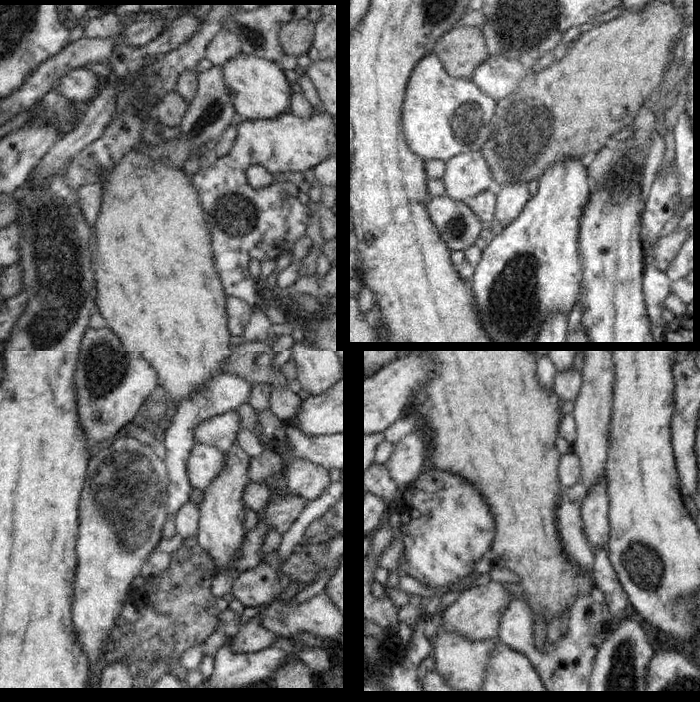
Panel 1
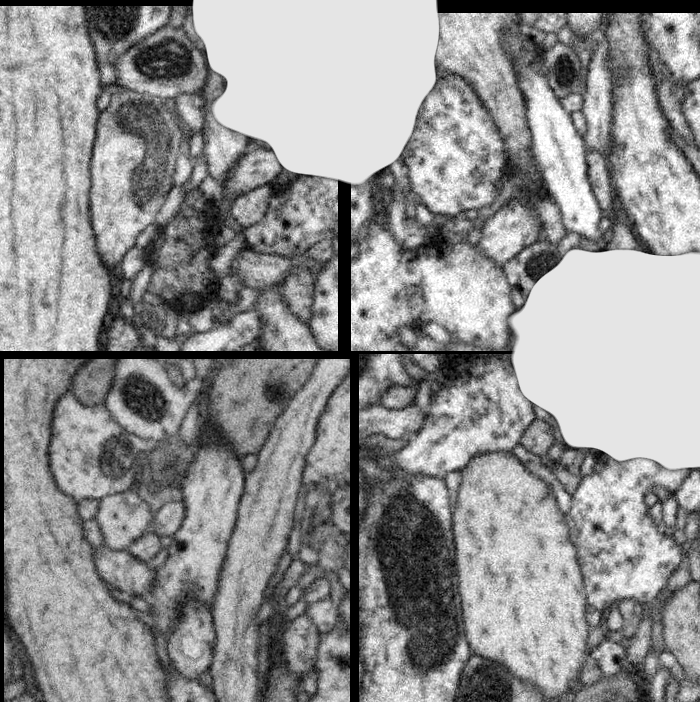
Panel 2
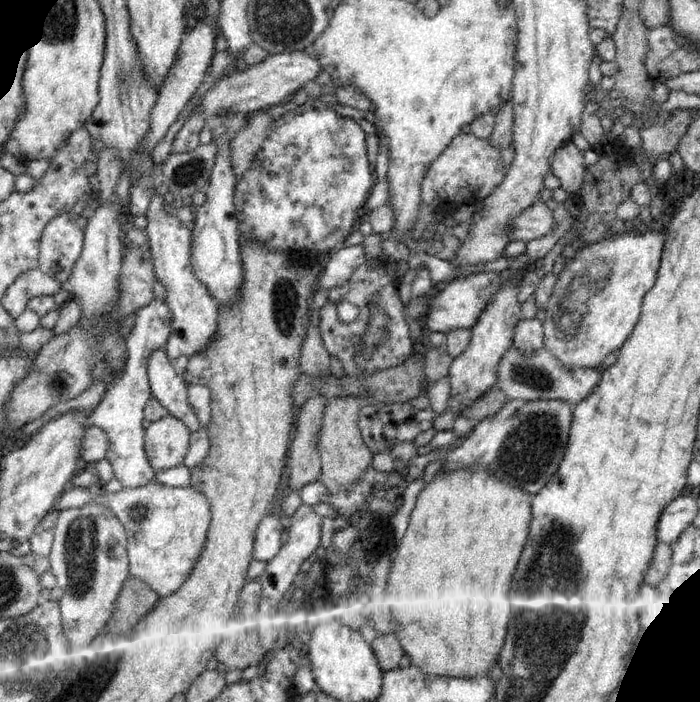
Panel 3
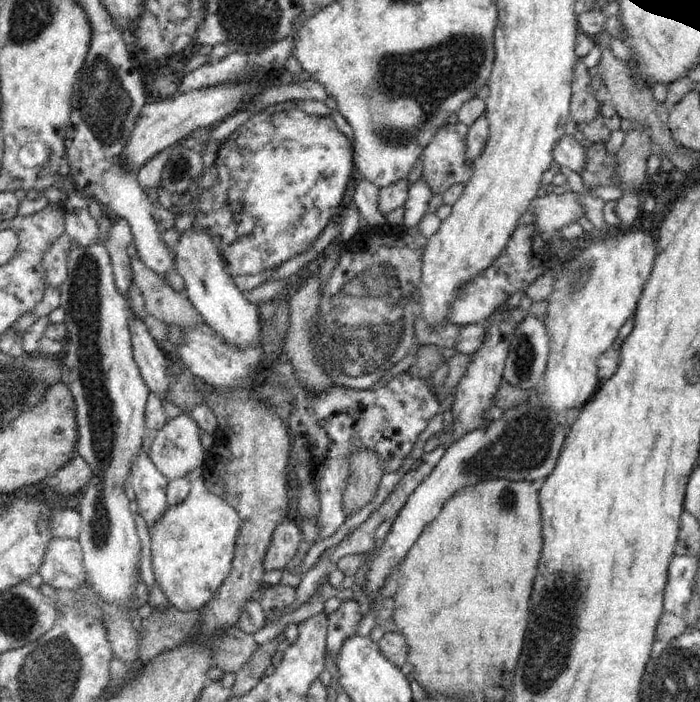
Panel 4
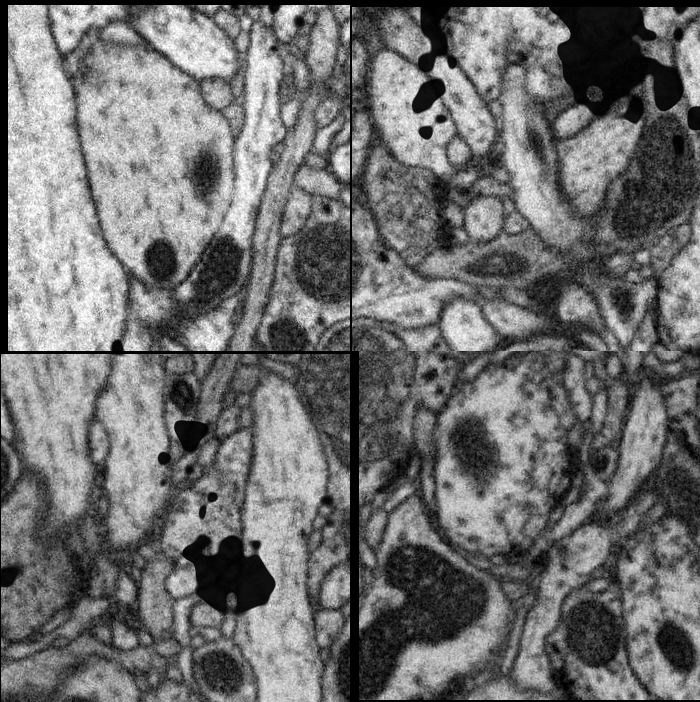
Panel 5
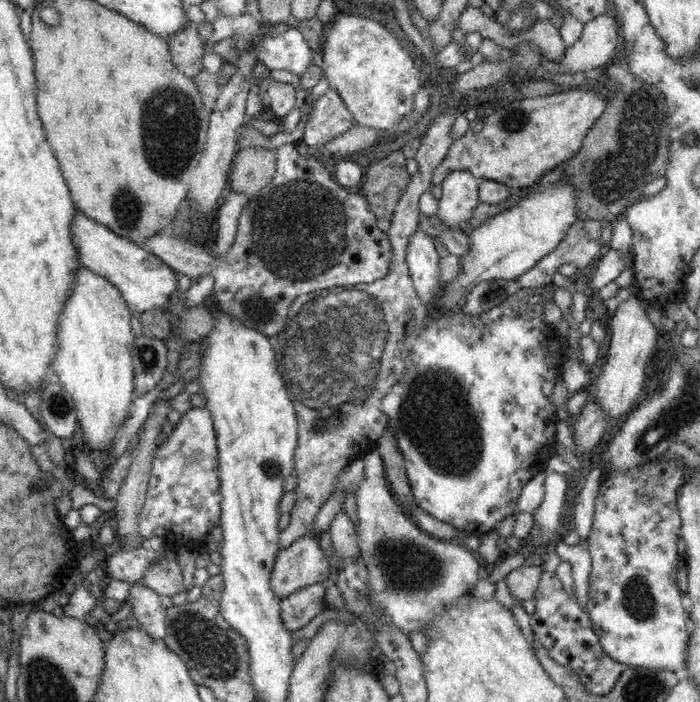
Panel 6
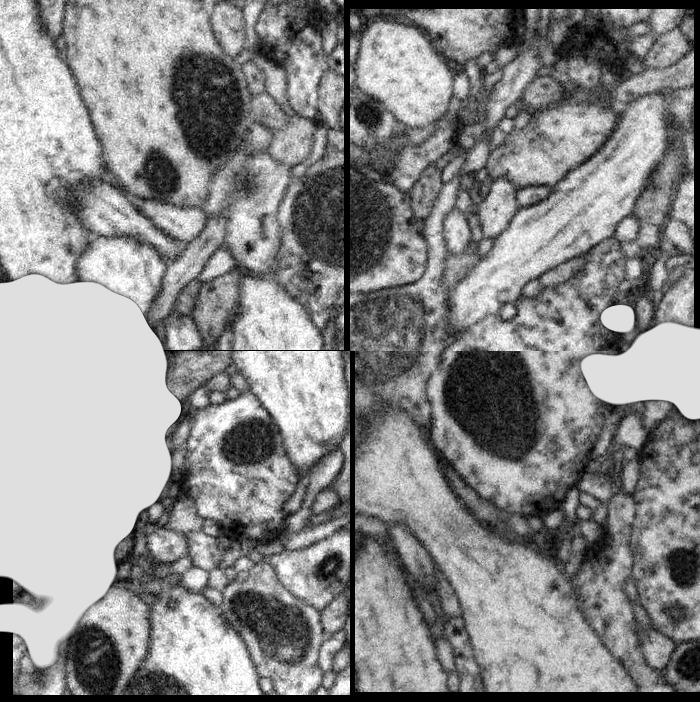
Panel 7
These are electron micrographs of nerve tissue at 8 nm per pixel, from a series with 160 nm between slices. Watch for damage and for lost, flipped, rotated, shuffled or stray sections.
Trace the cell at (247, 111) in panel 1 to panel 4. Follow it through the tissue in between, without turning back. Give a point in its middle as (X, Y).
(378, 687)

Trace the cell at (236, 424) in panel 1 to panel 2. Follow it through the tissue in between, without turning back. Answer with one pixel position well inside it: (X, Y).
(165, 64)

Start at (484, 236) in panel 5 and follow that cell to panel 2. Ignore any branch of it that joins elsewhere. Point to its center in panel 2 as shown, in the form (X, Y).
(125, 518)

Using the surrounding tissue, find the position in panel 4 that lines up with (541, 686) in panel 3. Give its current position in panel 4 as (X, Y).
(562, 670)

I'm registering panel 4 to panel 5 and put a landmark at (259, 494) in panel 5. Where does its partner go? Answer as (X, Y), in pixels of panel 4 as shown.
(487, 256)

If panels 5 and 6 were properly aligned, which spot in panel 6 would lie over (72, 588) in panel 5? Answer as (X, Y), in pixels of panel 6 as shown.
(49, 561)

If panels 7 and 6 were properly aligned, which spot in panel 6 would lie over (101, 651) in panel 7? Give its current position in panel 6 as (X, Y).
(42, 672)

